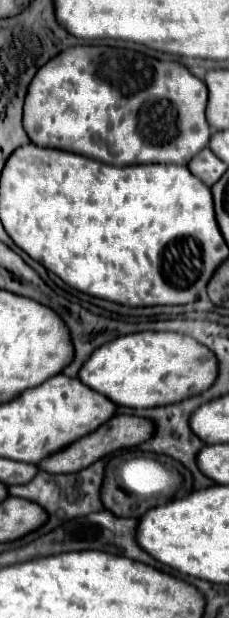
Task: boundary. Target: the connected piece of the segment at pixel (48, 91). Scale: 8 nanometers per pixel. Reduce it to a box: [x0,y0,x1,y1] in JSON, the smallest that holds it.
[23,47,211,165]

